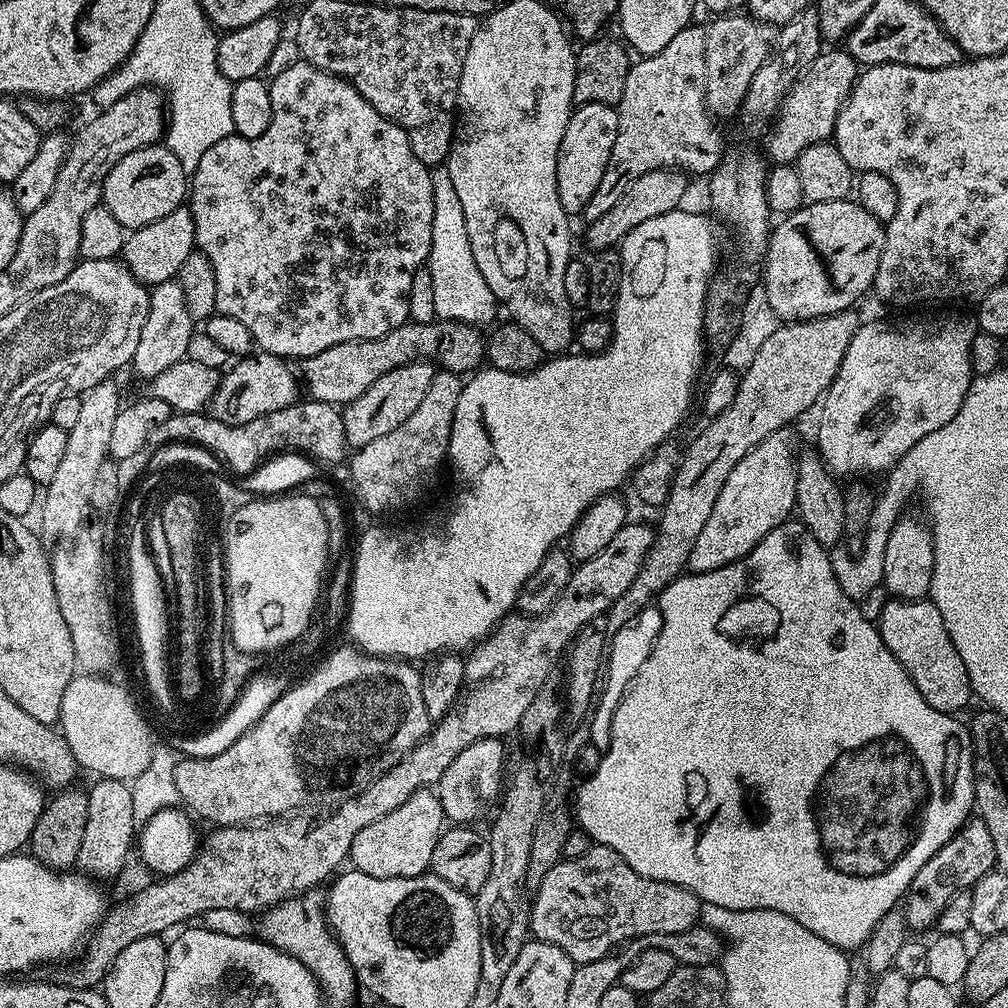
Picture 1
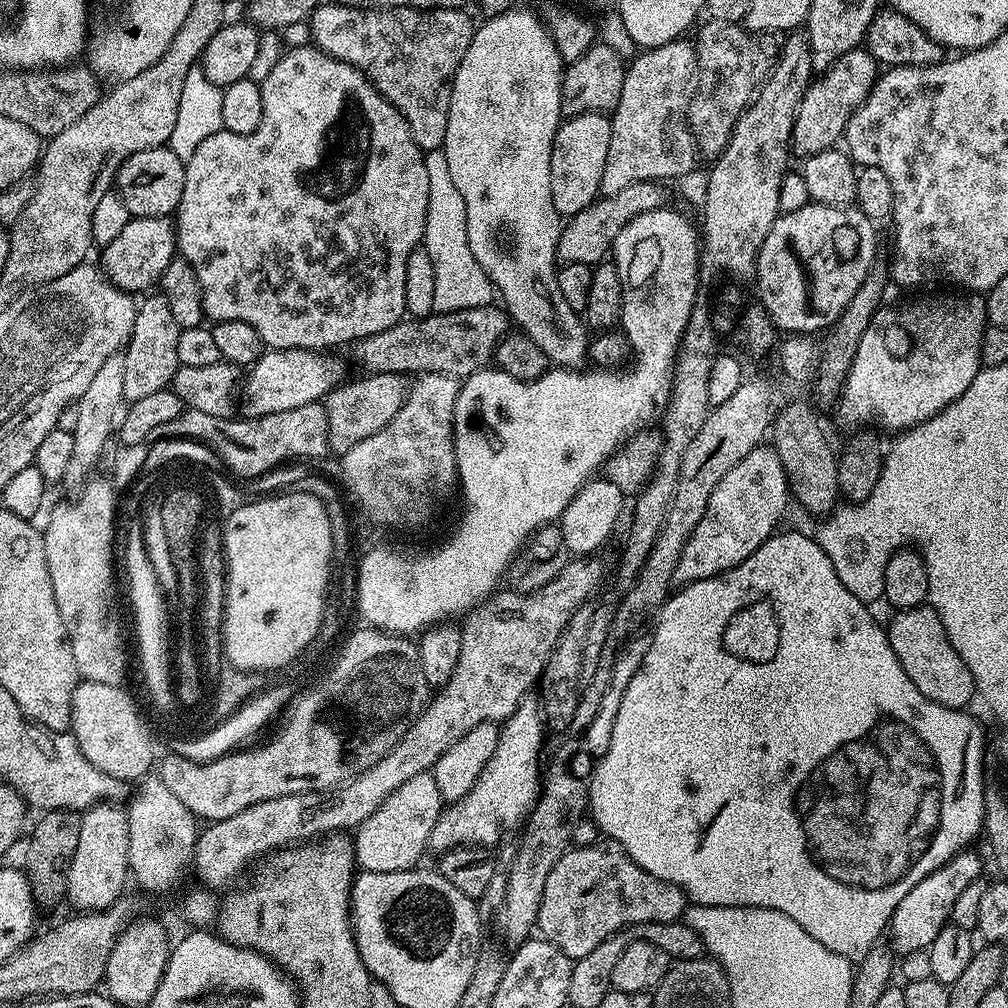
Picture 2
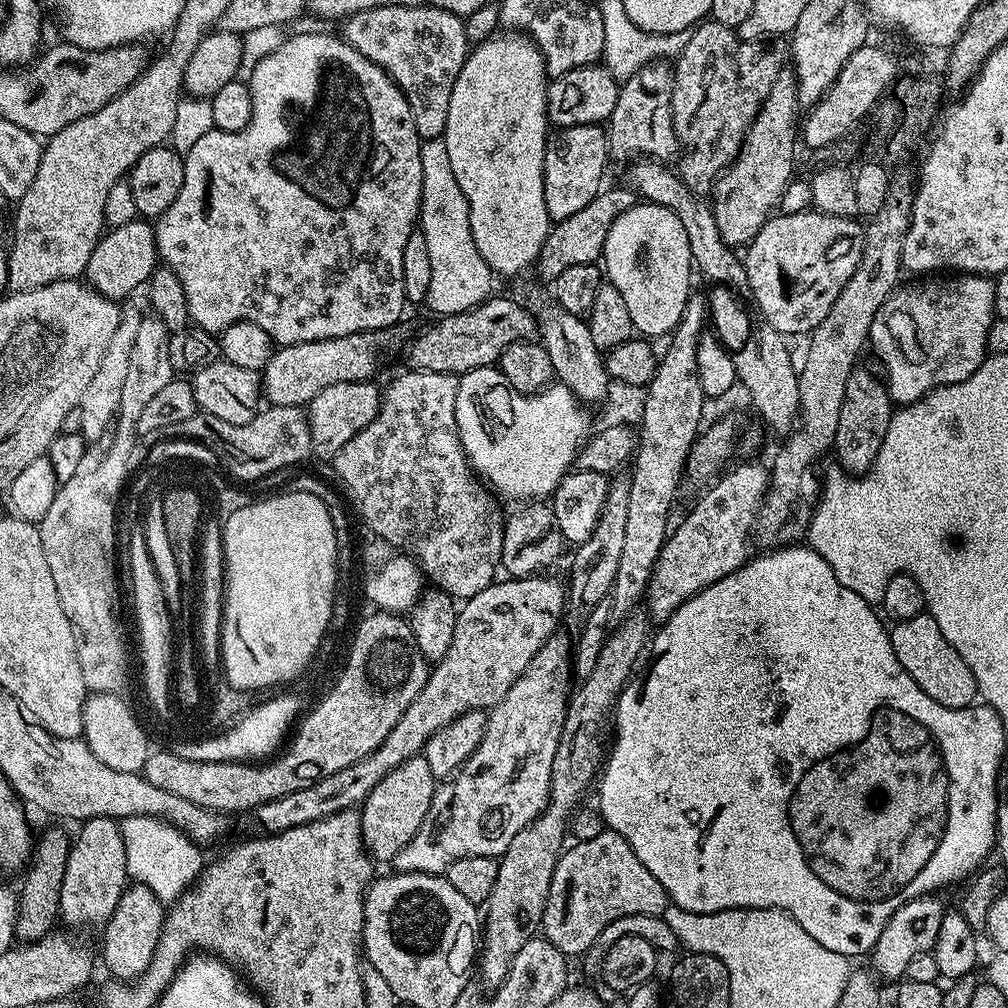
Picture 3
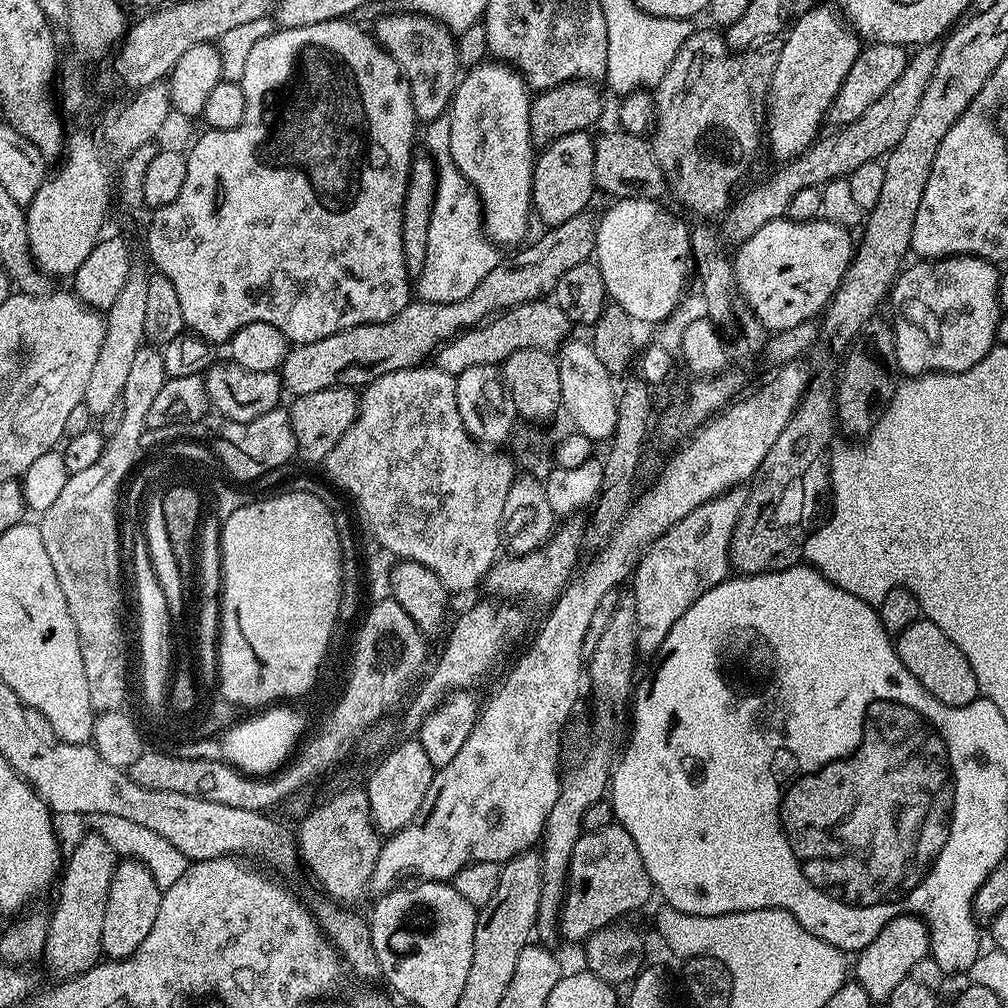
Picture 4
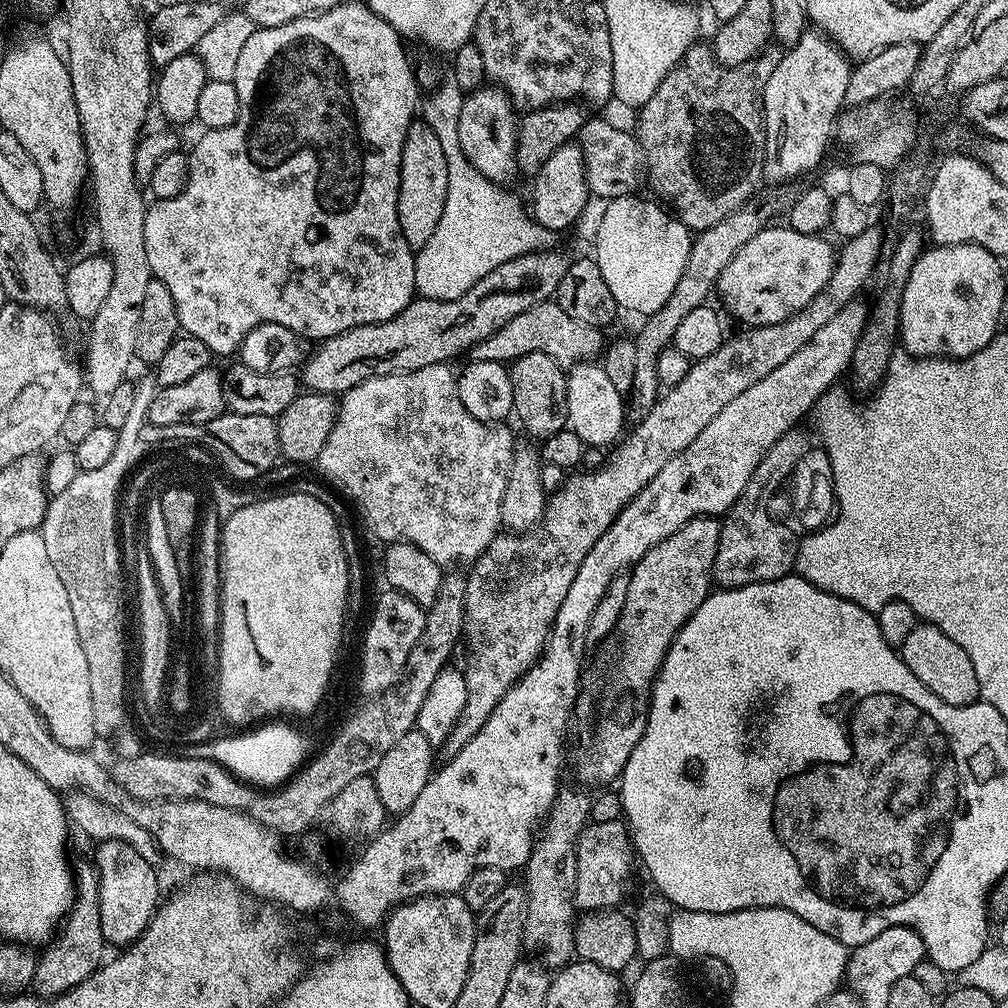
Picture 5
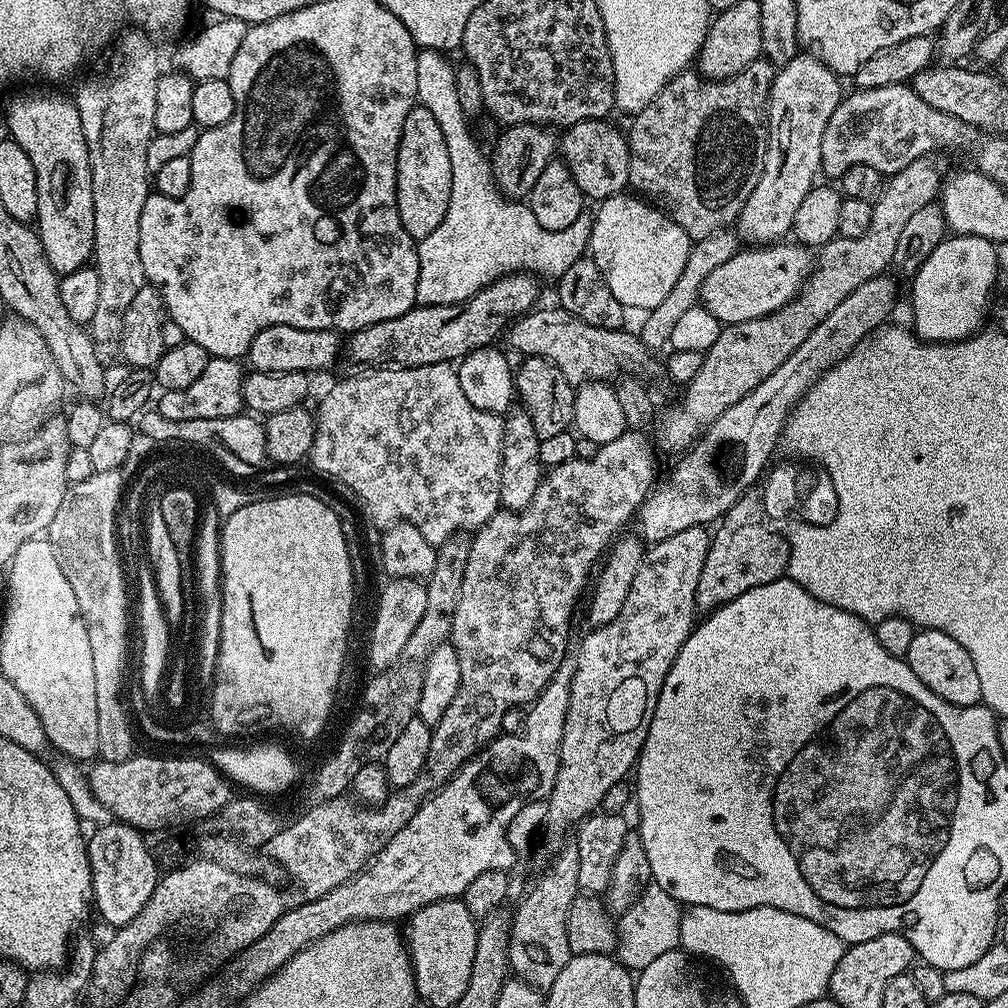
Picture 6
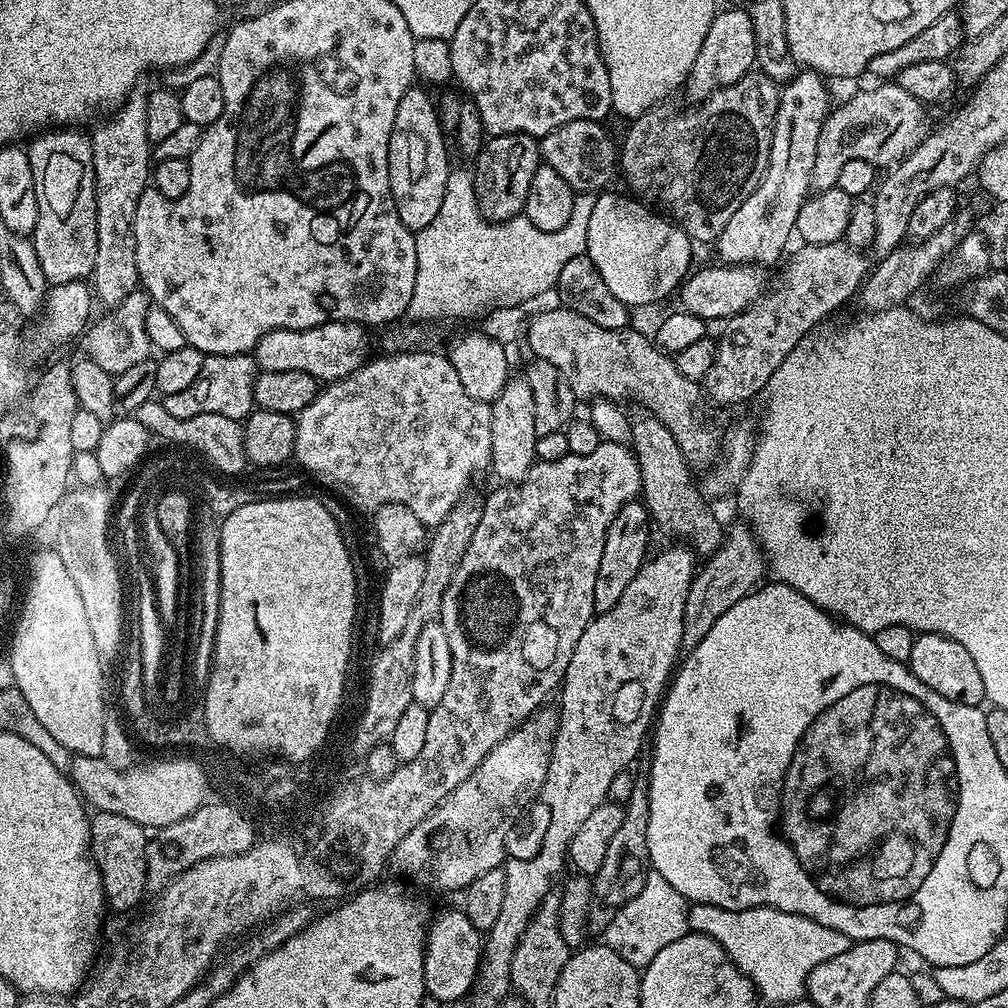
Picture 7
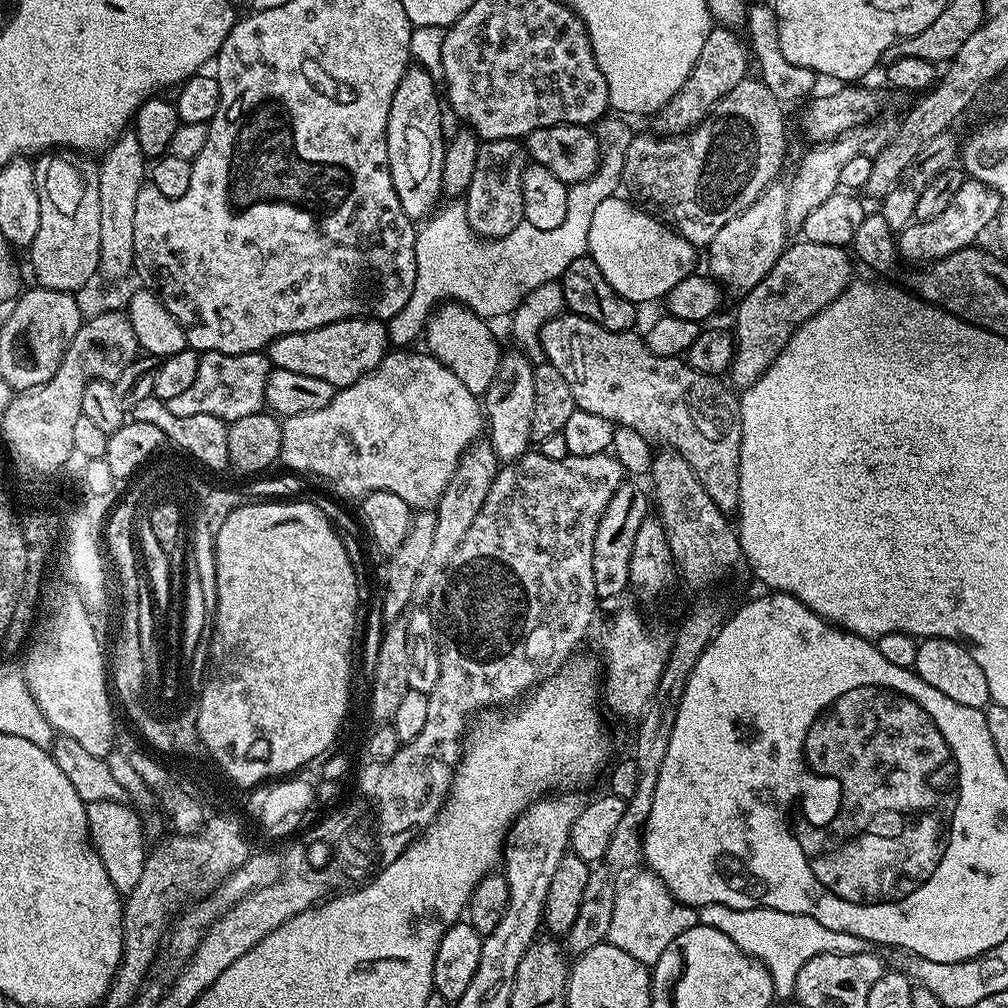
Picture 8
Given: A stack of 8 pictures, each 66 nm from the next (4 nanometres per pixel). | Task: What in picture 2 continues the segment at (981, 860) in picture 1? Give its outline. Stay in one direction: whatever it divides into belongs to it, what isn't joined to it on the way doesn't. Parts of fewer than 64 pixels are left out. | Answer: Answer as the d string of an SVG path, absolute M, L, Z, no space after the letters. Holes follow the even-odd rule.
M972 851L959 852L957 856L950 858L947 864L935 868L929 876L922 878L922 882L918 882L918 886L914 886L914 890L910 890L910 894L906 894L906 898L902 898L902 902L898 902L890 925L890 947L893 953L905 956L914 950L931 949L941 930L949 927L952 907L958 894L962 894L962 890L966 890L970 882L981 879L982 876L980 871L984 864L980 861L979 854Z

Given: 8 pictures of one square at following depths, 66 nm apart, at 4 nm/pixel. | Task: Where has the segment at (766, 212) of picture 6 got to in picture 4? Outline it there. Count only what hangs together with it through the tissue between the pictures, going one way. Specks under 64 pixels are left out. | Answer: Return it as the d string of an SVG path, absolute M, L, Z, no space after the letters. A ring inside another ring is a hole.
M832 6L802 13L793 24L791 21L783 40L784 45L776 52L766 105L766 144L772 147L777 161L787 162L801 156L817 139L820 123L825 123L834 94L842 90L842 82L846 82L846 74L850 74L850 66L858 58L862 40Z

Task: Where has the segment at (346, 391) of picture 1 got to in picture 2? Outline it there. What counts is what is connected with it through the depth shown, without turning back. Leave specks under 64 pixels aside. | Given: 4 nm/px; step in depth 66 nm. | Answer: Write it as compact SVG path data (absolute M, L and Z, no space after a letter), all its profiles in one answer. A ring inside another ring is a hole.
M503 307L467 308L457 312L436 312L423 318L405 318L390 330L355 341L354 349L357 362L368 374L437 372L467 378L489 367L497 346L509 332L510 317Z

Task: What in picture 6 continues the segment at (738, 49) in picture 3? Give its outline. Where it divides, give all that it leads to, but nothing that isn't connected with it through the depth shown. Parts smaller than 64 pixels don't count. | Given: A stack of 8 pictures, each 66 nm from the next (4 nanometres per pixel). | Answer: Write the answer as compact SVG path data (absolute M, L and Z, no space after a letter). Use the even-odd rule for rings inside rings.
M765 58L755 60L746 70L725 80L706 82L699 71L685 70L658 93L650 106L631 117L632 125L626 128L630 154L628 183L643 199L678 222L693 241L735 225L746 198L754 194L754 186L762 178L768 141L768 95L776 73L777 69Z

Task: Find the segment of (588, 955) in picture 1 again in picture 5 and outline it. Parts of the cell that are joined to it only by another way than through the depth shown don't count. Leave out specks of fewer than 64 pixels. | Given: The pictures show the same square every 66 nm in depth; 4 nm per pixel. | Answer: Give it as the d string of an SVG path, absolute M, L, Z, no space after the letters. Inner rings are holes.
M623 819L589 823L578 838L578 882L576 906L581 913L615 909L628 892L628 875L634 864L632 833Z

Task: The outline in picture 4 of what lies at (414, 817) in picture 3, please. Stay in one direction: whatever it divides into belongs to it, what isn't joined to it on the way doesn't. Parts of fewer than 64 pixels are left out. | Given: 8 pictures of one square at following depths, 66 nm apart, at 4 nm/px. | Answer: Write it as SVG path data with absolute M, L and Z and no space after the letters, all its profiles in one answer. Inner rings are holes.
M408 738L397 748L385 751L379 757L376 769L368 776L366 791L370 798L370 814L381 834L391 834L402 830L412 821L414 814L422 806L422 798L426 798L426 790L430 790L430 782L434 775L434 769L426 750L422 750L419 739Z

